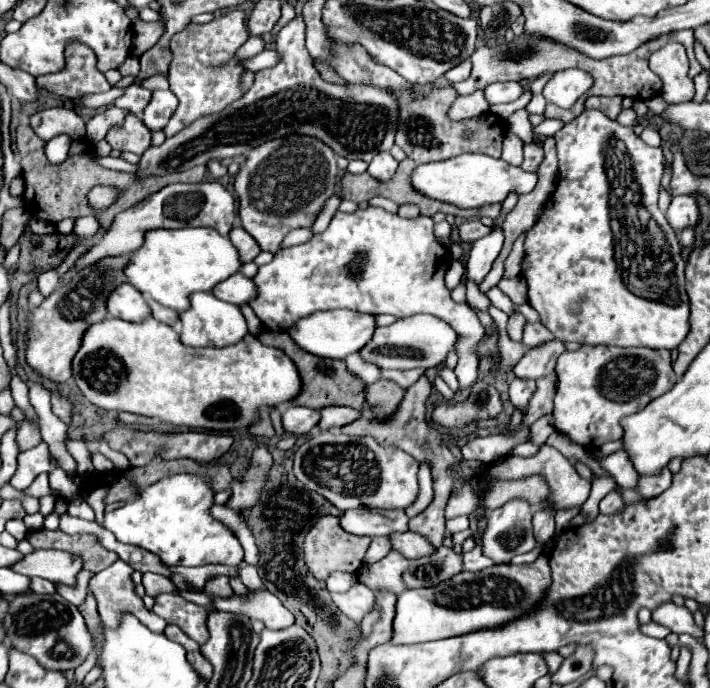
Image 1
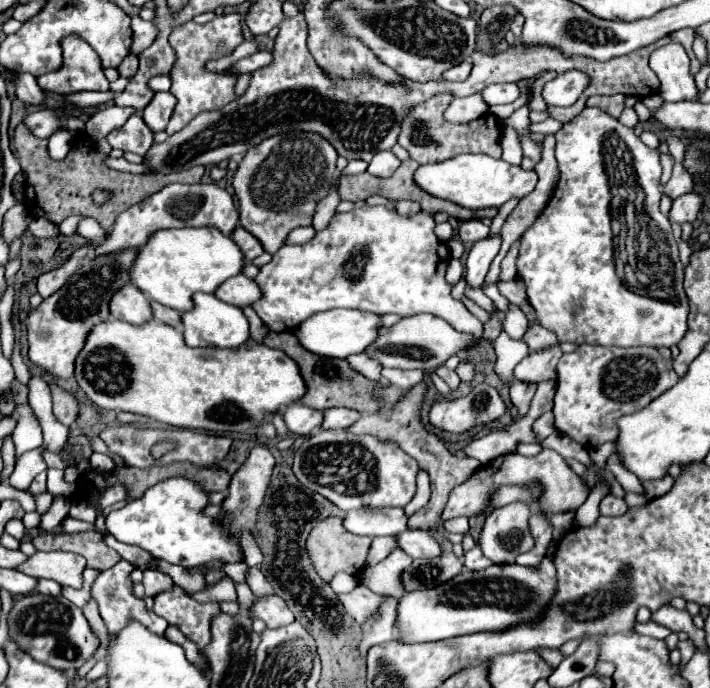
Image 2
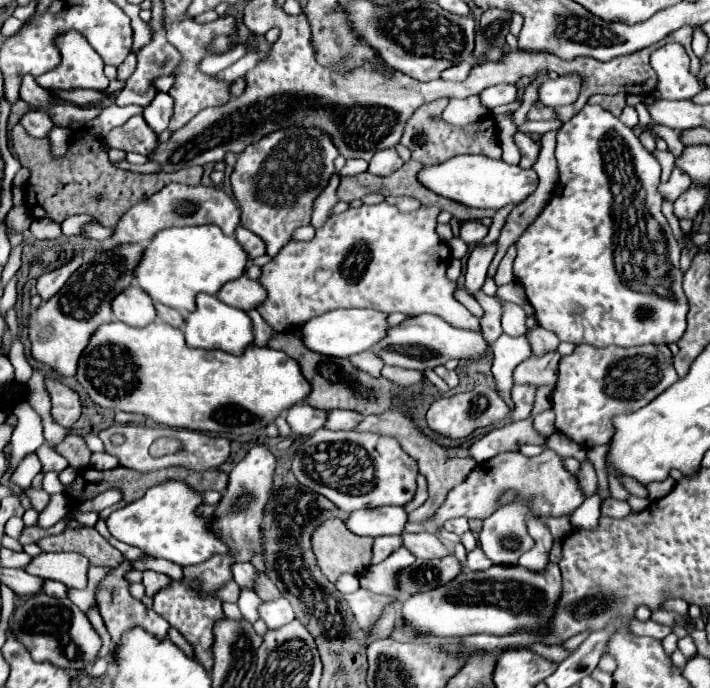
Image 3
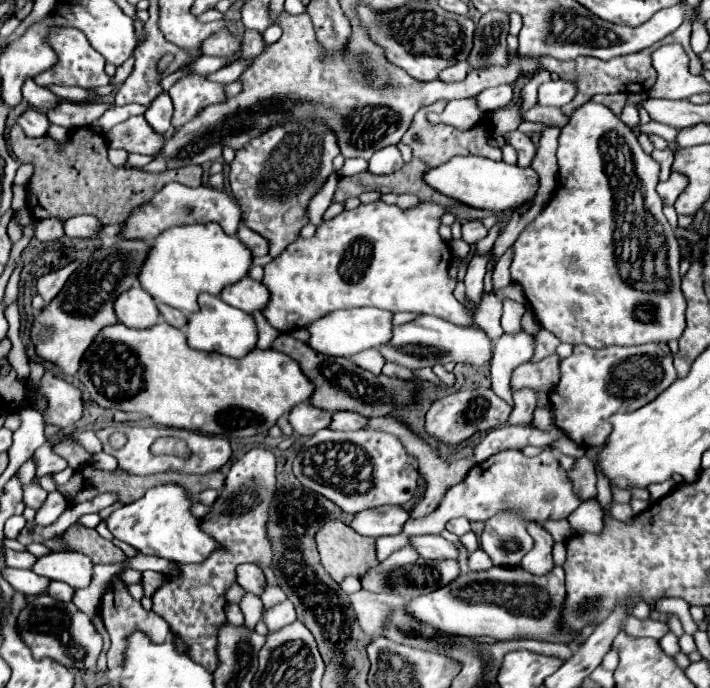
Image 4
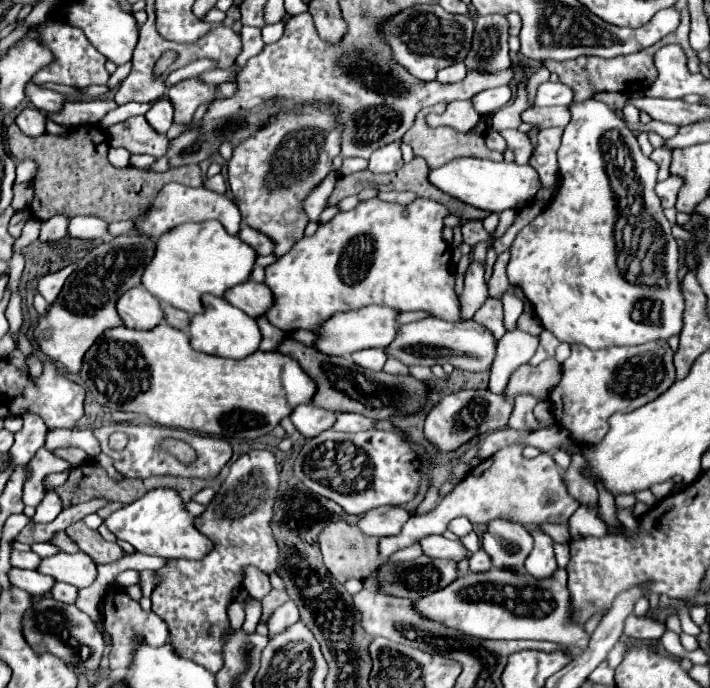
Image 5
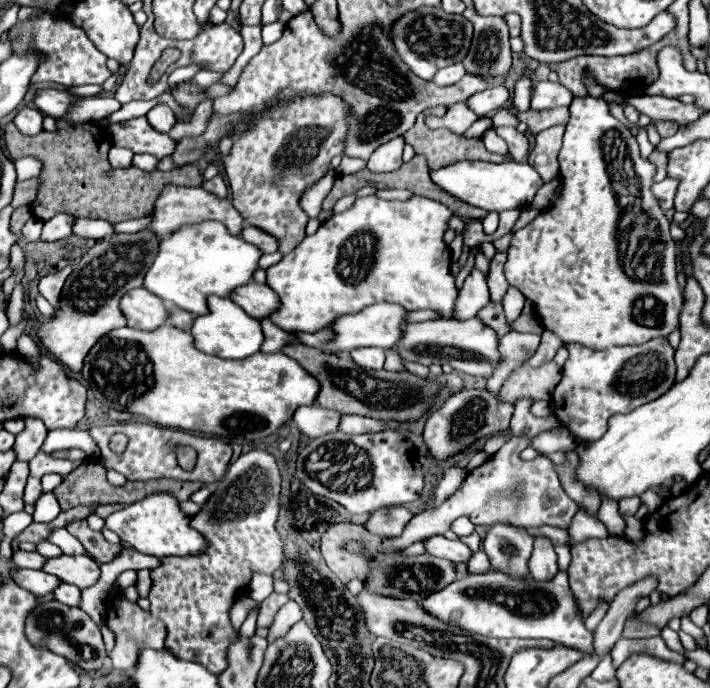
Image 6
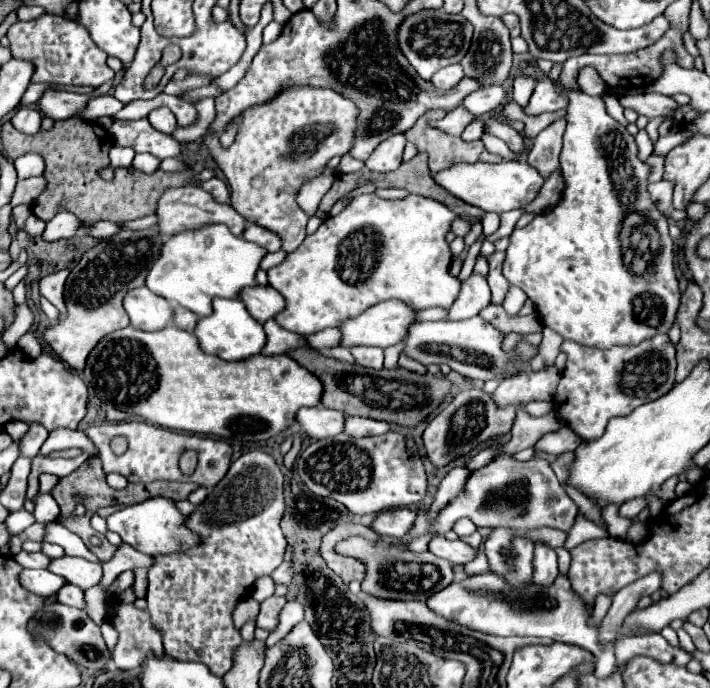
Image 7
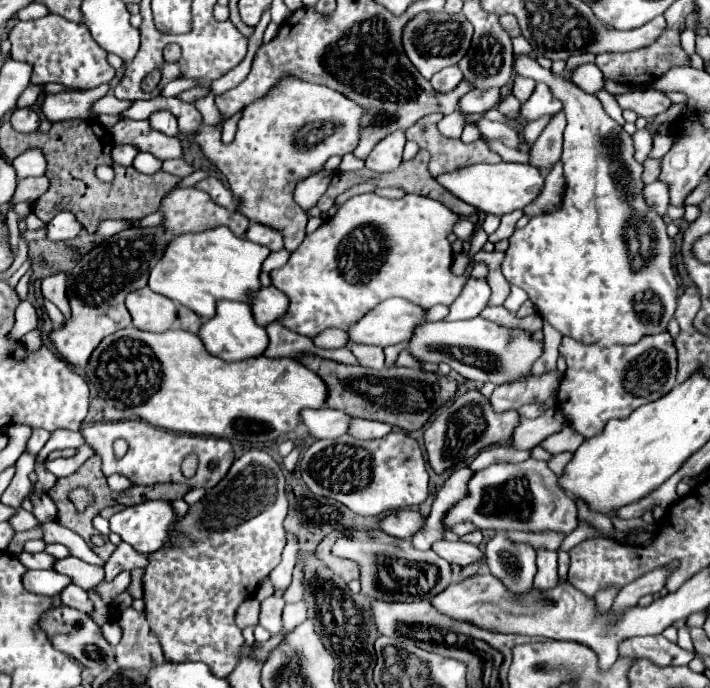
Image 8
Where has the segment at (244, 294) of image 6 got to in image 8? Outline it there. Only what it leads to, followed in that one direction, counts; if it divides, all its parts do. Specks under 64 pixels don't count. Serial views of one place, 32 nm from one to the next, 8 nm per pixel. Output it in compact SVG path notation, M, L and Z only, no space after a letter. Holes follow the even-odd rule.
M274 286L260 288L256 296L252 296L252 314L260 326L268 326L270 322L280 320L288 310L288 296Z

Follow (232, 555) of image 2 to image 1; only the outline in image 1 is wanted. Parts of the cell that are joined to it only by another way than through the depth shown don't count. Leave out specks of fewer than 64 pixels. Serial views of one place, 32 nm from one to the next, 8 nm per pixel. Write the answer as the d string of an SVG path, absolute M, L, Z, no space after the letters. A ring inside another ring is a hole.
M192 474L168 476L168 478L162 478L156 484L148 486L138 498L126 502L122 508L106 512L104 528L110 530L116 536L116 540L120 540L124 544L140 546L140 548L156 554L162 562L166 562L170 566L172 564L180 564L180 566L230 564L230 566L236 566L244 560L244 550L242 550L238 538L234 536L234 532L208 514L208 508L214 504L212 496L214 496L214 492L210 490L208 482L200 476L192 476Z

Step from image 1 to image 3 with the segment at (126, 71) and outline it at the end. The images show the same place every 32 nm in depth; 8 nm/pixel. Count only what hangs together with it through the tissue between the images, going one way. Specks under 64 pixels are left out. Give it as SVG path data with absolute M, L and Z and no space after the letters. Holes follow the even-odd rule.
M130 54L130 56L126 58L126 62L124 62L124 64L120 66L120 70L118 70L118 80L126 80L134 70L136 70L136 56Z

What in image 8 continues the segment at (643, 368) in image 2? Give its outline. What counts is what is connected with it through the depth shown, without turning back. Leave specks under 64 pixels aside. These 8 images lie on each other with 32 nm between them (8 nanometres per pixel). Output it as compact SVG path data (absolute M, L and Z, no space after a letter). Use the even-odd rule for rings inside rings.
M668 332L644 336L632 346L580 344L564 336L560 354L568 370L558 388L558 408L586 438L600 434L610 418L628 418L638 406L662 398L676 386L676 348Z

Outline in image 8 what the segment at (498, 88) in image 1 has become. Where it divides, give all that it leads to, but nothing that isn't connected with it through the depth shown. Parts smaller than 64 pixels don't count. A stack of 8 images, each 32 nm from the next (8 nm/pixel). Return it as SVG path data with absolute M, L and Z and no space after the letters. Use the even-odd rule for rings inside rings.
M492 88L492 90L470 90L460 98L458 110L464 114L472 114L472 116L480 116L486 110L490 110L492 106L496 106L500 102L500 90Z

